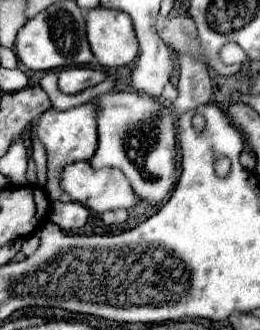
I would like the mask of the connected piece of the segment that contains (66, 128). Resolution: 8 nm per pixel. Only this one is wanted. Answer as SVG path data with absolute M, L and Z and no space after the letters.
M95 102L81 104L81 106L75 106L75 108L65 110L65 112L49 108L33 124L31 136L37 136L47 150L47 166L49 166L47 194L51 200L57 200L59 194L63 192L59 188L59 182L57 182L57 174L59 174L61 166L75 162L75 160L89 160L95 154L95 148L97 148L97 112L99 112L99 106Z

